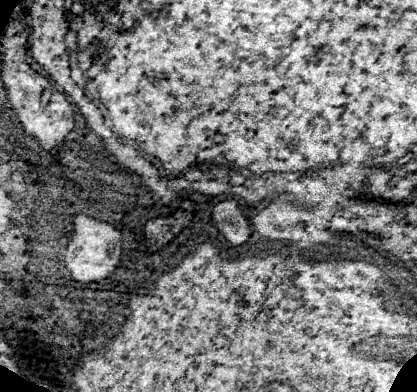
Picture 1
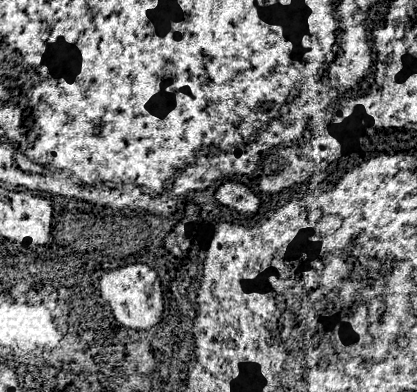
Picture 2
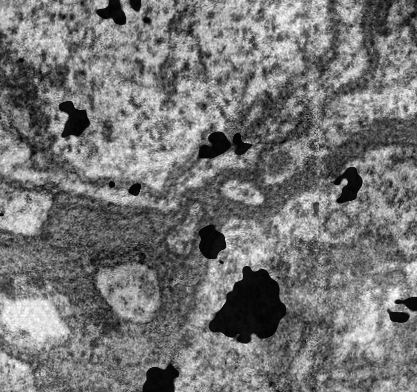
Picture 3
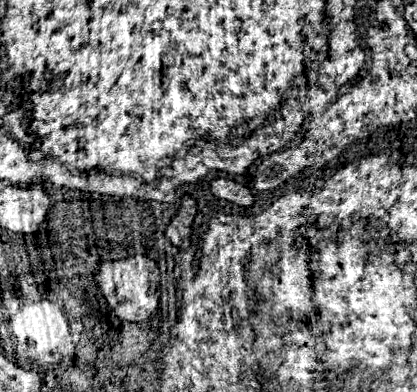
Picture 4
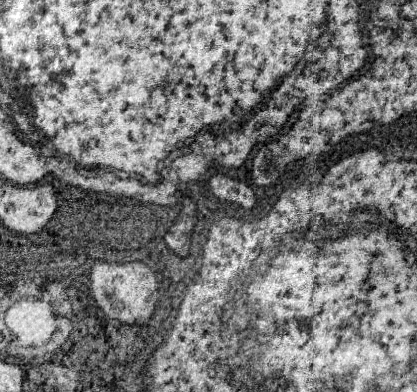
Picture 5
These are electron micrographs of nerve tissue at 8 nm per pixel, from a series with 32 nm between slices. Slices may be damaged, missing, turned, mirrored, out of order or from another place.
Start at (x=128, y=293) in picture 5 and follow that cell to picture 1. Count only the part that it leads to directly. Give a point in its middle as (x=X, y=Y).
(x=93, y=253)

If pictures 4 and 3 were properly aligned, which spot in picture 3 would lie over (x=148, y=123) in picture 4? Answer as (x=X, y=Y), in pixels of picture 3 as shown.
(x=158, y=135)

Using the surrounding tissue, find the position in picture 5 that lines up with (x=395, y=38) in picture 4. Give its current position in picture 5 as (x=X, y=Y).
(x=401, y=40)

